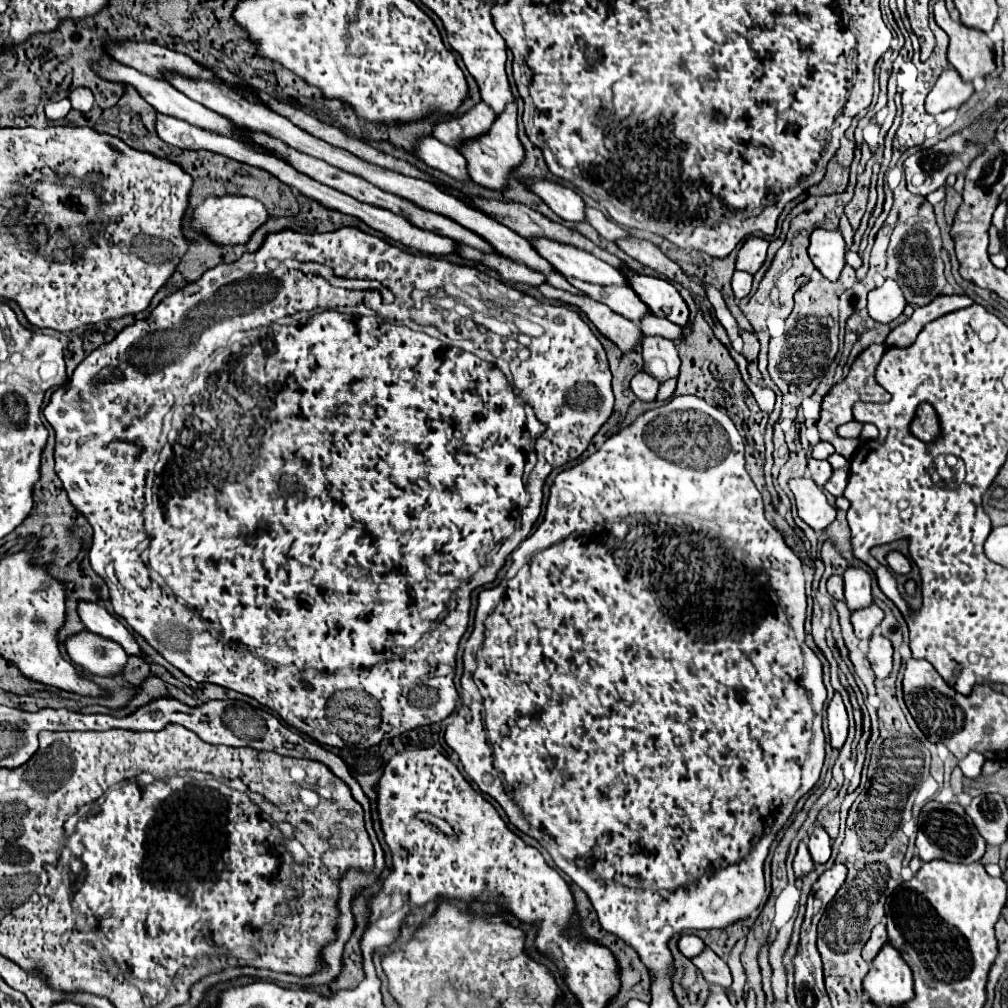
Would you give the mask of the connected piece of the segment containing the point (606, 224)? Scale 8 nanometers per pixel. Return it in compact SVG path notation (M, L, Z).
M586 206L586 222L602 236L602 238L606 238L606 240L618 240L618 238L626 238L628 236L628 232L622 228L622 226L618 226L616 222L612 222L612 220L608 220L598 208L590 208L590 206Z

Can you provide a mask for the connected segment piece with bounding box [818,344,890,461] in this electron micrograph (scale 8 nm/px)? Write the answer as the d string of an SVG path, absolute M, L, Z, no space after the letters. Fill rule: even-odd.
M884 344L868 346L856 358L856 362L850 366L848 376L844 380L840 380L838 384L834 384L834 388L824 396L824 402L822 402L822 416L820 416L820 422L818 422L820 438L830 442L830 444L834 444L836 453L844 456L849 461L852 460L852 456L854 456L856 449L860 445L860 441L853 439L852 445L849 439L838 438L836 430L838 430L838 426L842 426L842 424L852 420L852 406L854 406L854 402L858 402L858 400L862 400L862 402L888 402L890 400L890 394L880 384L876 384L876 380L874 380L874 370L876 370L878 362L882 360L884 352L886 352Z

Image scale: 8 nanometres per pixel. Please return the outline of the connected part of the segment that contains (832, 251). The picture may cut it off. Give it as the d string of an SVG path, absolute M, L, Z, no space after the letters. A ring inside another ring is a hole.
M814 230L810 236L810 246L808 246L808 256L812 264L822 272L824 278L836 282L842 268L844 268L844 238L838 230Z

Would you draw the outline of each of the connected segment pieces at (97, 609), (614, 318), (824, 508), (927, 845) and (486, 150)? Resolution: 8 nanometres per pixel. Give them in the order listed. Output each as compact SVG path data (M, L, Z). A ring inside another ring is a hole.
M80 602L78 612L80 612L84 626L90 632L106 636L108 640L116 640L116 644L120 644L124 648L124 652L128 652L130 656L138 656L138 658L150 662L148 656L138 646L138 642L134 640L134 636L112 614L108 614L106 608L102 608L98 604L90 604L90 602Z
M540 284L538 286L544 298L550 300L560 300L562 304L568 306L576 306L580 308L590 322L600 330L600 334L604 338L608 338L610 342L614 342L622 352L630 352L634 350L634 346L640 342L642 334L640 328L634 326L630 320L626 320L624 316L612 312L608 306L596 302L596 300L588 300L588 296L580 296L580 294L568 294L568 292L560 292L558 288L552 288L550 284Z
M794 478L790 480L790 488L796 498L798 516L814 530L822 532L836 518L836 508L828 504L824 492L814 484L812 478Z
M930 800L920 816L918 816L918 838L916 838L916 848L918 856L922 862L932 862L932 860L946 860L946 862L962 862L962 864L972 864L978 862L984 856L986 842L974 828L972 820L966 816L964 808L960 804L938 804Z
M508 104L504 108L504 114L496 116L492 122L492 128L480 136L480 140L472 140L472 144L464 144L464 148L458 148L458 152L468 160L468 174L474 178L474 182L492 188L492 190L504 190L508 172L520 164L524 158L524 148L518 140L518 126L516 126L516 104Z

